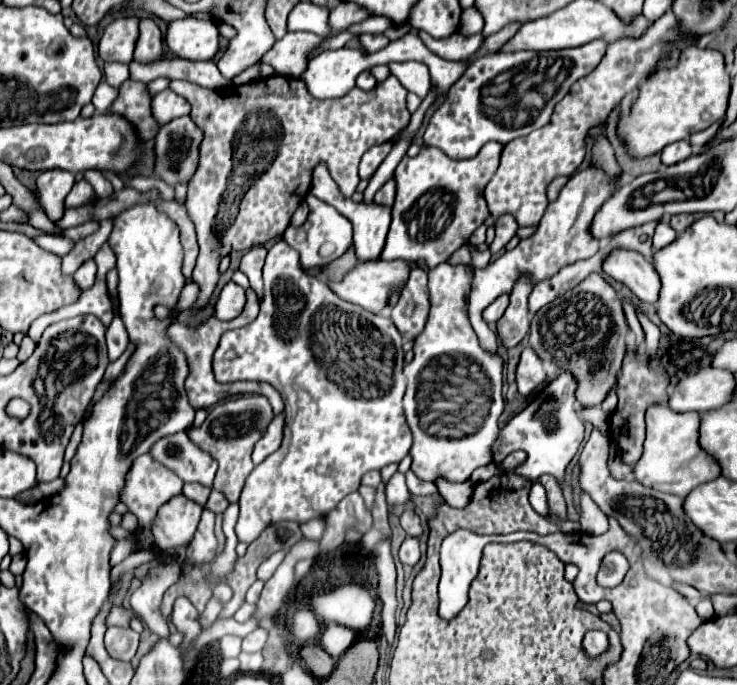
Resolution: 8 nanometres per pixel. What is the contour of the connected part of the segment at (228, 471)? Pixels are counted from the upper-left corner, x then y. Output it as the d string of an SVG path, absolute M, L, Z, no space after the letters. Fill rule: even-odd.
M243 396L237 400L229 400L229 402L219 402L205 418L205 422L197 428L189 428L187 436L207 454L211 454L217 464L217 476L215 476L215 484L213 488L223 492L225 498L229 502L237 502L239 500L239 492L243 490L243 484L247 480L247 476L251 474L253 460L251 460L251 452L255 448L255 442L263 436L263 432L267 430L269 422L273 420L273 408L269 404L269 400L265 396Z

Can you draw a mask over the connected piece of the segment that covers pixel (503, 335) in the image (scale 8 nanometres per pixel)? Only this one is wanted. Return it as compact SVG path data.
M521 274L515 282L515 288L511 292L511 304L497 322L497 334L505 348L511 348L523 340L523 336L529 332L531 314L529 314L529 294L531 294L533 282L527 274Z

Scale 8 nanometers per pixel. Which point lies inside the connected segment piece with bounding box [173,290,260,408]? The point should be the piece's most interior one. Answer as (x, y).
(199, 343)

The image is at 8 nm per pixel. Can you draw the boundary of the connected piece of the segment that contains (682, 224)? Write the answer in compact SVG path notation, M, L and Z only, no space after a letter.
M679 214L679 216L673 216L671 218L671 224L673 224L673 230L677 232L677 234L683 234L687 228L689 228L689 224L693 224L695 220L699 220L703 214Z

